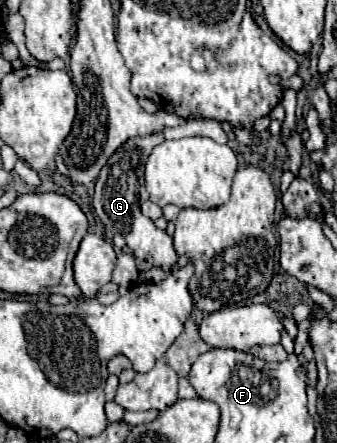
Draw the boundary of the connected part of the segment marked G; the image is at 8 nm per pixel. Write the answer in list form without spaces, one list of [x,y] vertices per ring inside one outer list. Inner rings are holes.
[[[152,133],[146,137],[134,137],[126,141],[102,167],[100,177],[96,181],[96,193],[92,207],[100,221],[106,225],[106,229],[112,229],[112,233],[120,233],[126,239],[126,245],[134,251],[134,257],[148,261],[152,267],[160,267],[164,271],[172,271],[178,263],[178,255],[174,253],[172,237],[168,237],[166,231],[156,229],[152,219],[144,217],[140,213],[140,189],[144,181],[144,163],[150,155],[150,151],[164,141],[162,133]]]

